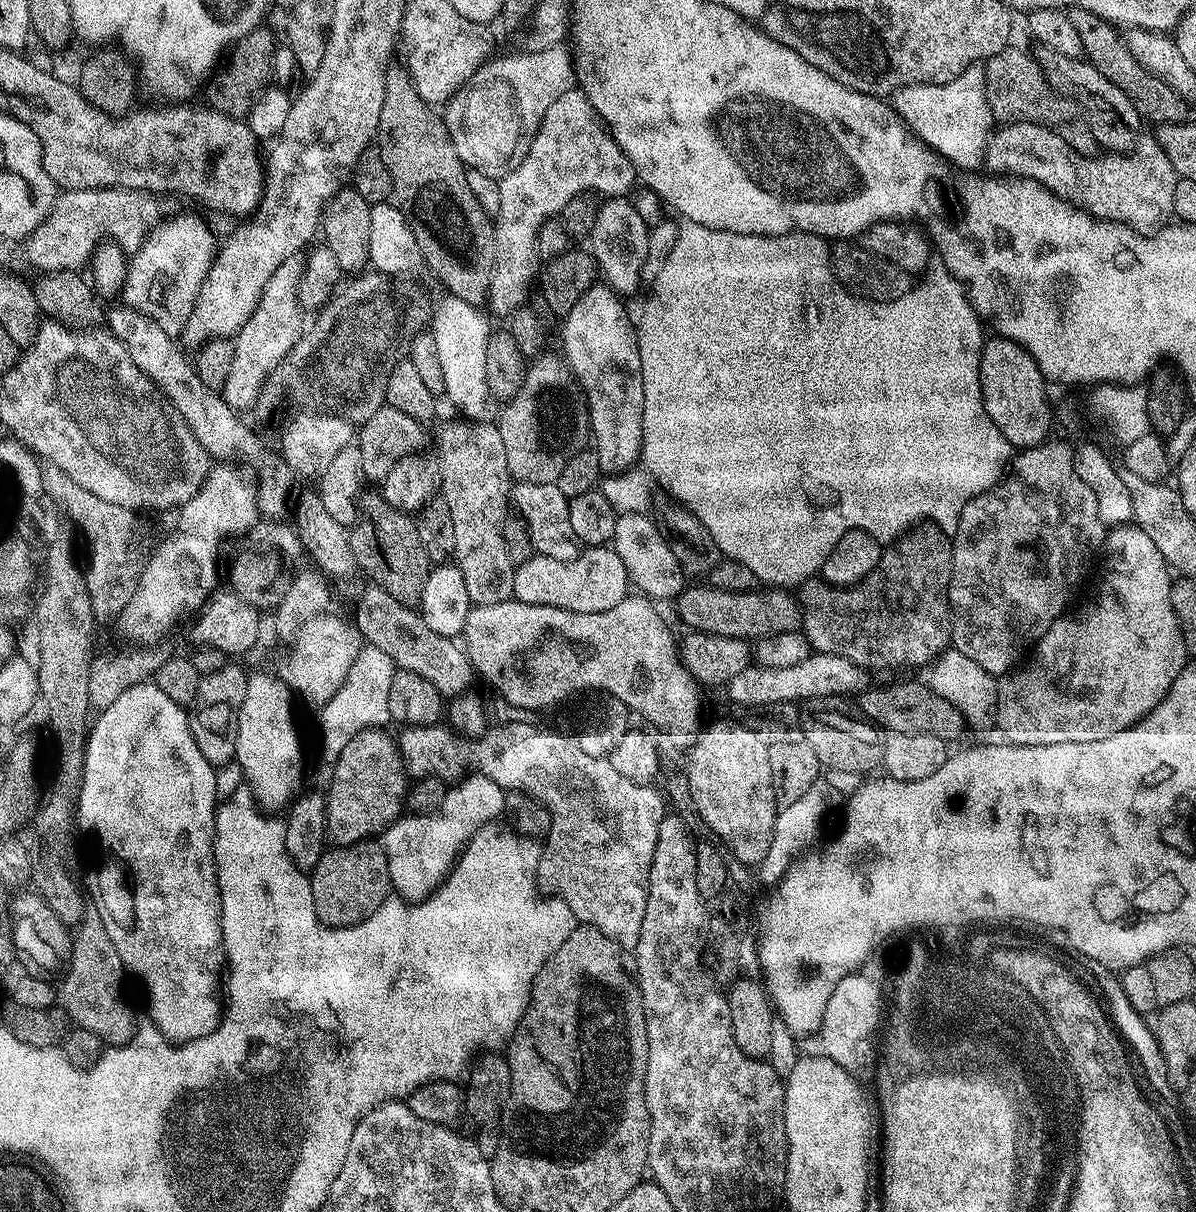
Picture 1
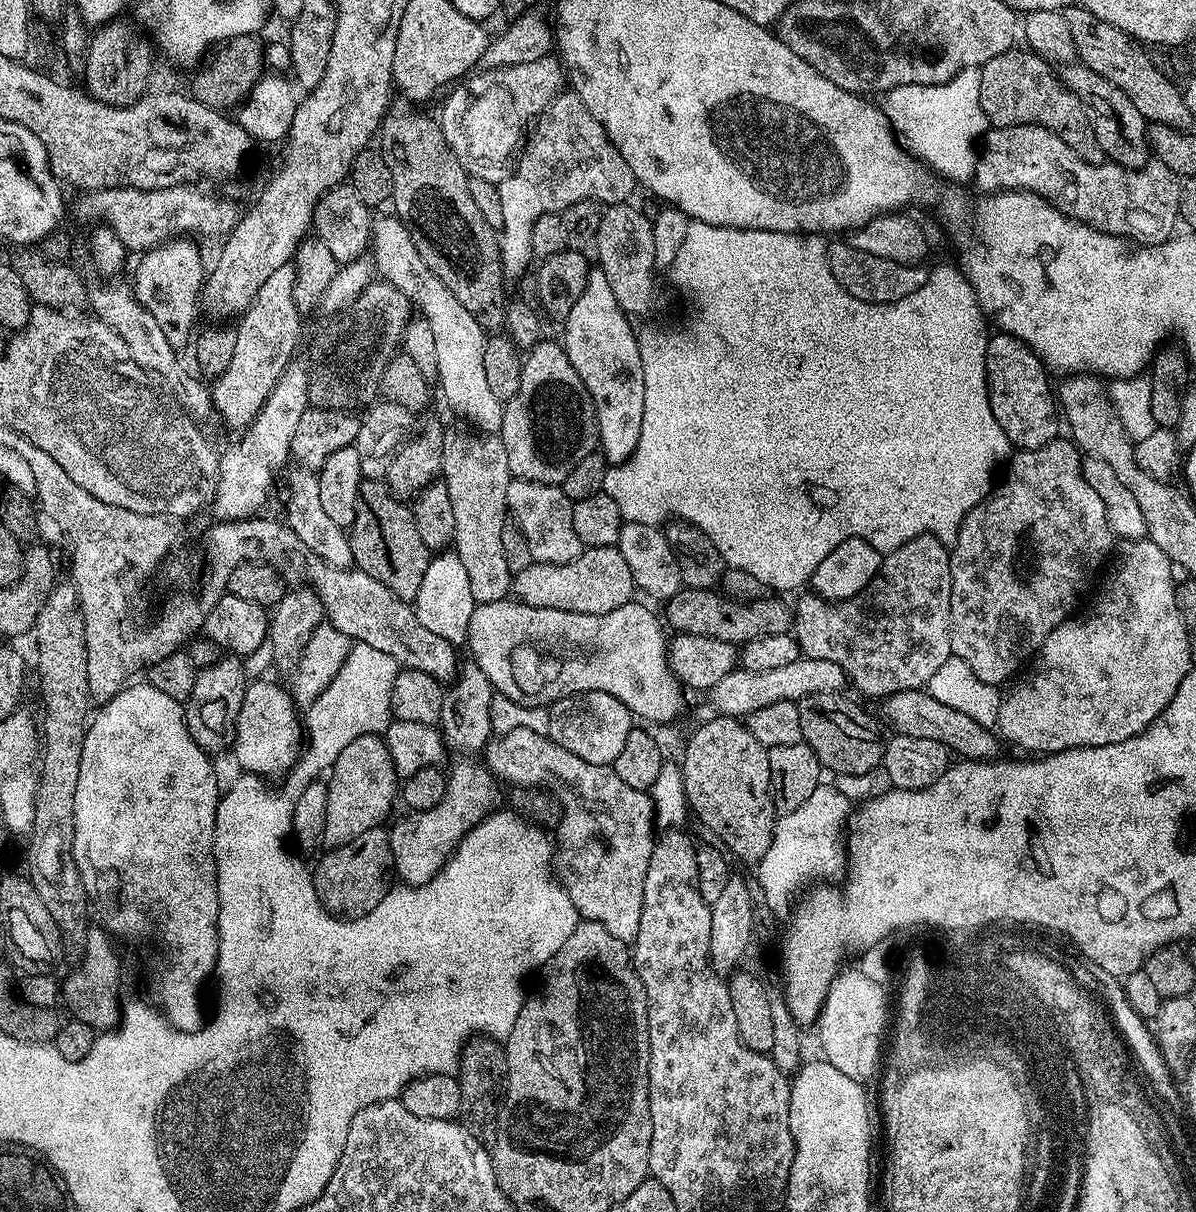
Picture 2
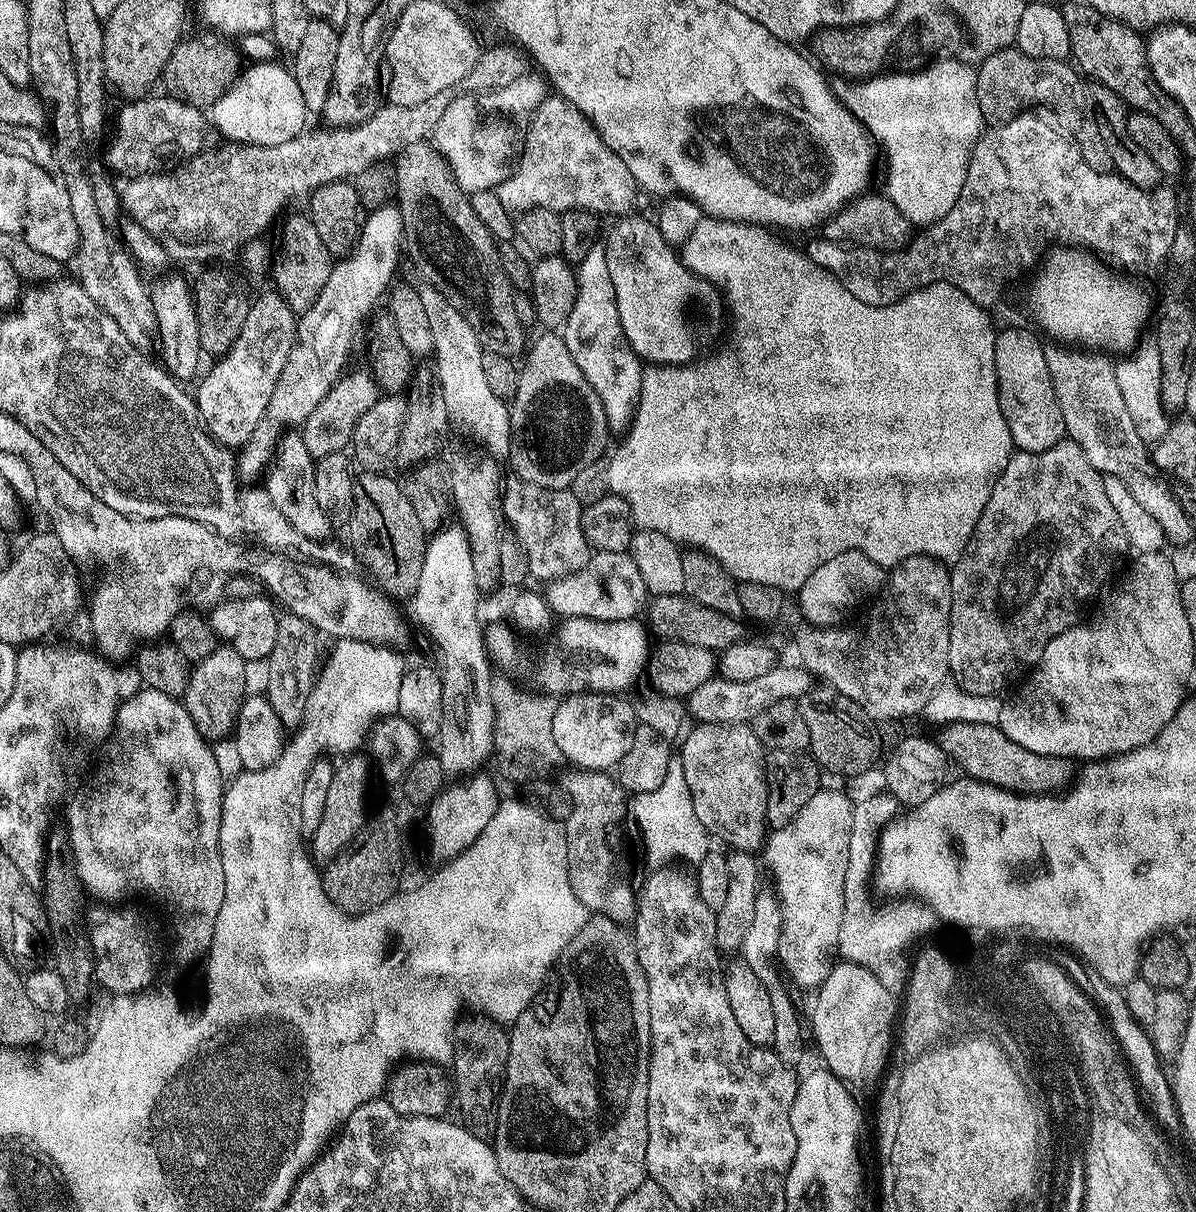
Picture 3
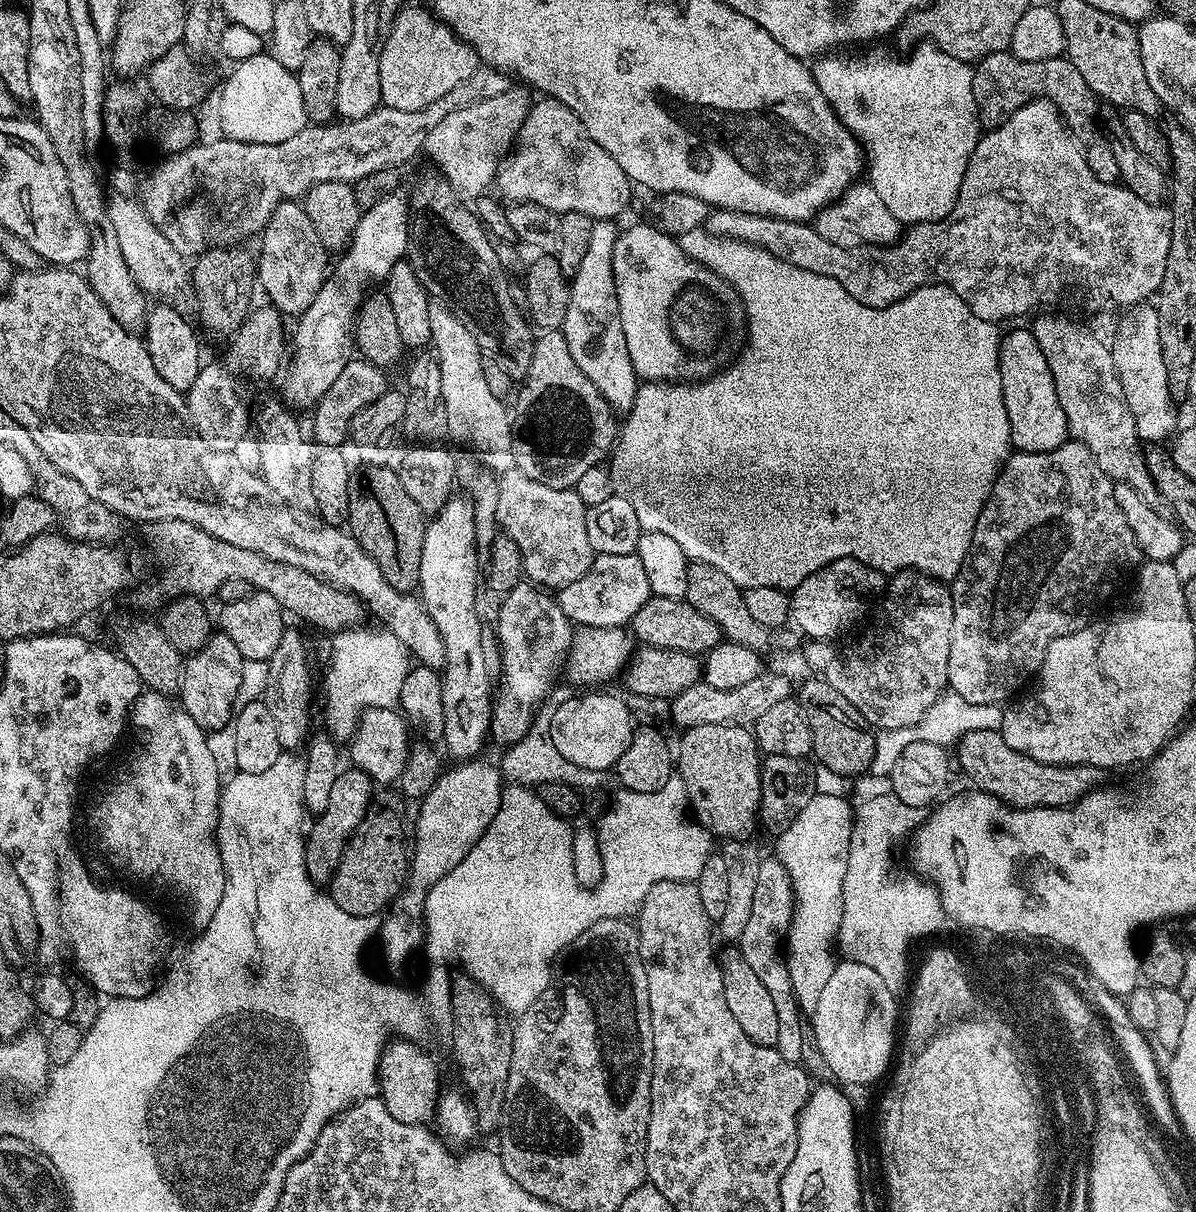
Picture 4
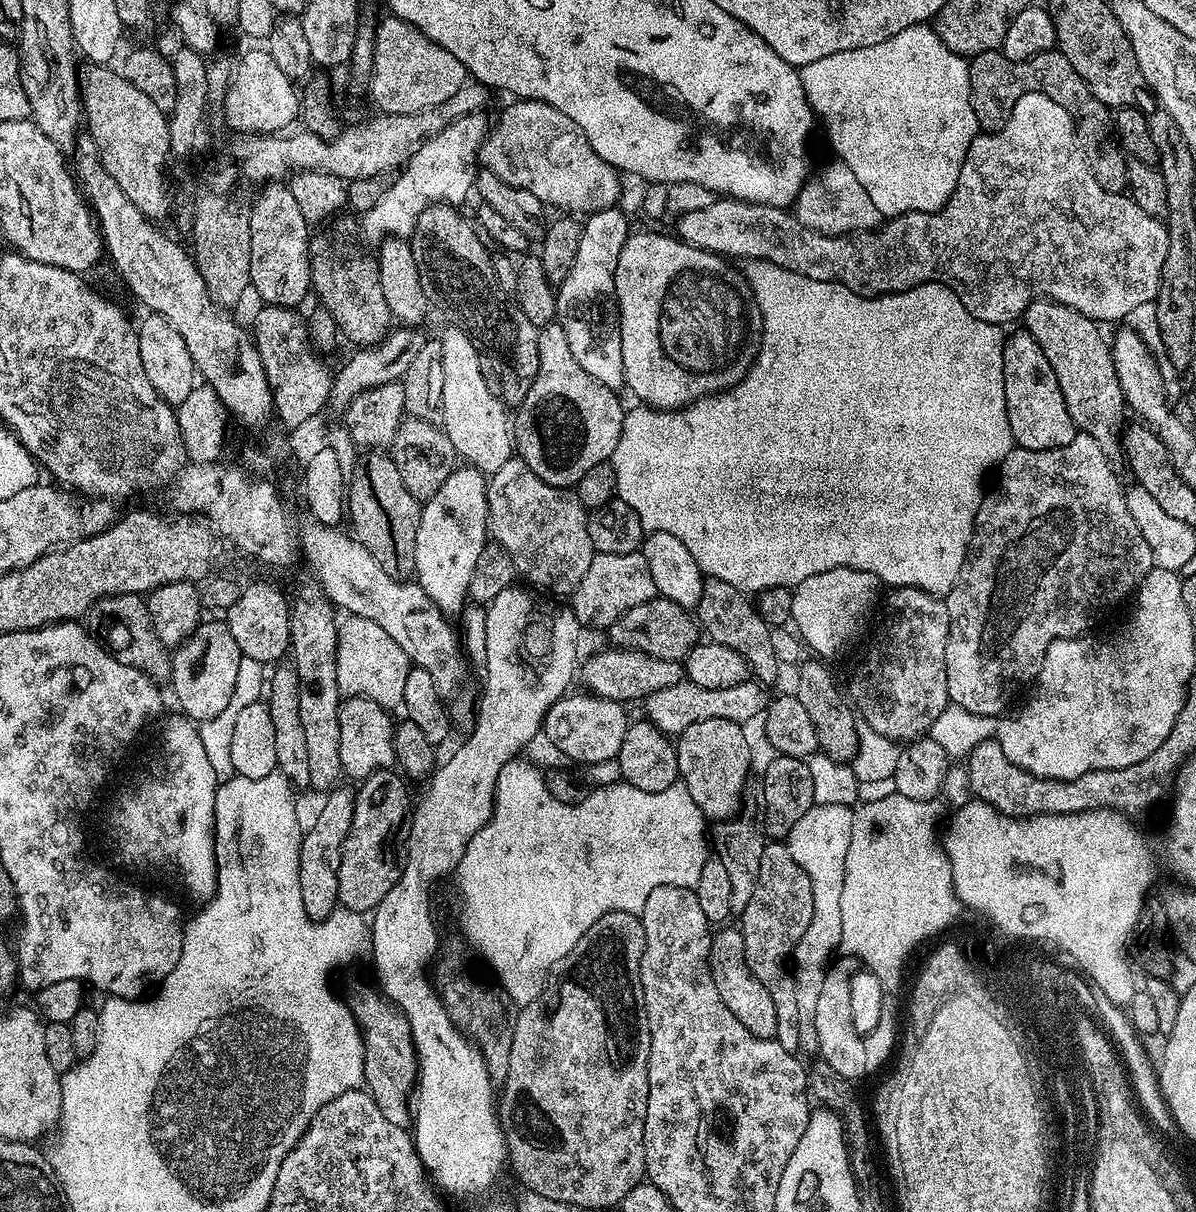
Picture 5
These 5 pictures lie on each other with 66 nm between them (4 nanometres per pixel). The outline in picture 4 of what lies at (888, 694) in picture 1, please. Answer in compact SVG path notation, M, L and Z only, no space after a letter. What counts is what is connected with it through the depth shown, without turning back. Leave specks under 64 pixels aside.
M970 730L954 746L954 760L960 763L960 768L973 780L975 787L982 792L996 796L1004 804L1014 808L1064 808L1081 800L1085 794L1097 783L1097 769L1089 764L1043 764L1018 750L1014 750L1006 743L1006 738L998 730Z

